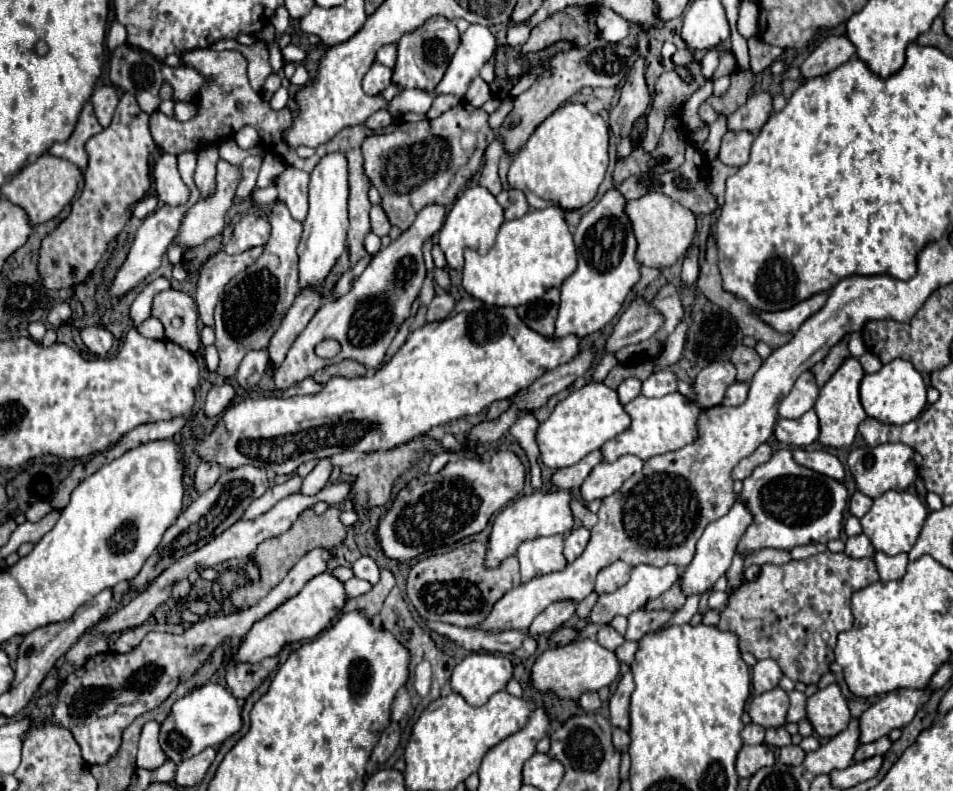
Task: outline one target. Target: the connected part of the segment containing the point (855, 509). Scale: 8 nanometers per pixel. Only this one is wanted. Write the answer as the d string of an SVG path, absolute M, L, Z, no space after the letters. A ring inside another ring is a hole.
M854 492L852 498L850 498L850 512L856 516L856 518L862 518L872 506L872 498L864 496L862 492Z

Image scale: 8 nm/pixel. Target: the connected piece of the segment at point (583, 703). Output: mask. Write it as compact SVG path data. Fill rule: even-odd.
M588 692L588 694L584 694L578 702L580 702L580 708L586 710L586 712L596 712L596 710L600 708L600 698L598 698L596 692Z

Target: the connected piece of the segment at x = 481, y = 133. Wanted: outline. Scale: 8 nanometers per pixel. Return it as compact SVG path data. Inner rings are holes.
M468 102L462 104L458 108L444 112L434 120L400 122L394 132L372 134L362 142L366 176L382 196L382 208L390 224L398 226L400 230L410 228L416 214L426 204L432 202L440 202L446 206L452 204L456 192L466 184L466 180L478 168L478 162L486 146L494 140L494 134L488 126L488 114L482 108L474 108ZM468 130L478 140L476 140L476 148L466 150L466 158L464 158L462 134ZM458 172L460 172L460 180L454 180Z

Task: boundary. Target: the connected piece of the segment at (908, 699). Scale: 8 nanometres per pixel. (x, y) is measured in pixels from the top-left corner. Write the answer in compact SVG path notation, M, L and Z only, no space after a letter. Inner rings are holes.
M898 688L884 694L860 716L860 742L874 742L882 736L888 736L894 728L904 728L910 724L918 708L922 708L922 704L926 704L930 698L930 692L930 688Z

